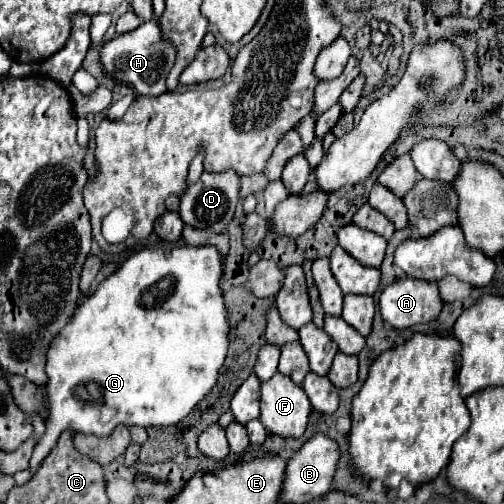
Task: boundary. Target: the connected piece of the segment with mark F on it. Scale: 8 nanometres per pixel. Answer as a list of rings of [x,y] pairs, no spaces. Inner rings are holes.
[[[280,372],[268,382],[262,382],[260,408],[260,422],[266,430],[284,438],[302,436],[312,412],[312,404],[302,386],[296,386]]]

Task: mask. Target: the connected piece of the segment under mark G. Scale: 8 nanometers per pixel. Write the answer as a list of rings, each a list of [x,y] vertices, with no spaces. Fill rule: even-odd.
[[[176,244],[172,248],[140,250],[76,308],[72,320],[54,338],[48,350],[48,420],[46,434],[36,444],[30,460],[32,472],[40,468],[58,436],[68,428],[73,432],[108,436],[118,424],[144,428],[170,426],[178,424],[208,396],[228,352],[230,324],[220,288],[222,262],[224,258],[214,246]],[[104,408],[116,408],[116,414],[102,420]]]

